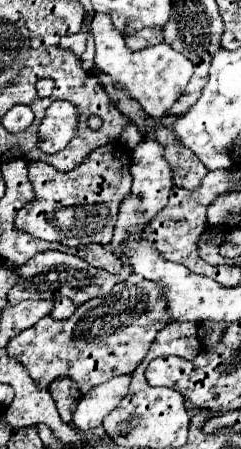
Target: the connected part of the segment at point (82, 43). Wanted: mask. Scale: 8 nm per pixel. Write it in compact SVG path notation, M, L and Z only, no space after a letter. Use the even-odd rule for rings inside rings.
M83 23L81 30L77 34L61 38L61 47L70 47L76 56L81 57L86 49L87 32L91 30L90 23Z

